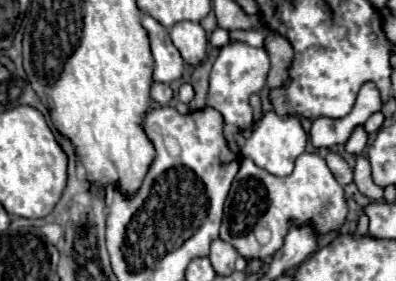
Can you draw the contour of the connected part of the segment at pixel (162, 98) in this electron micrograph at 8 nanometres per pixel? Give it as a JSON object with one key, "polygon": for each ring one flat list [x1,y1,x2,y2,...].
{"polygon":[[152,83,152,99,158,105,168,105,174,99,174,91,170,89,170,85,164,83]]}

